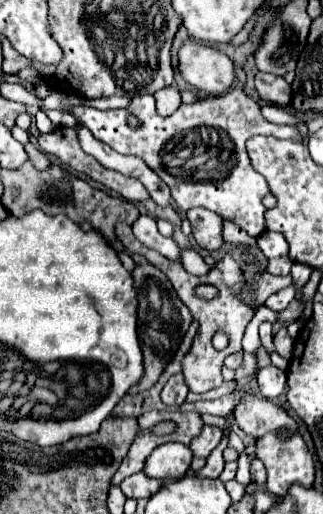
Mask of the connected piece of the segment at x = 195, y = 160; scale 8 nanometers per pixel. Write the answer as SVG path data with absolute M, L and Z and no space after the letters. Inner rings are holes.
M232 88L224 96L208 96L196 104L182 104L172 116L162 118L156 112L152 94L132 96L132 104L124 110L96 110L92 106L68 106L68 112L84 126L96 132L96 138L110 144L120 154L142 158L168 186L176 205L186 213L195 207L207 207L224 220L232 220L248 234L260 236L266 230L266 206L262 198L270 192L268 182L260 176L246 154L246 140L256 134L270 134L282 140L300 142L302 134L296 126L280 126L262 118L260 106L244 94L242 88ZM128 114L136 114L140 128L132 130L126 124Z

